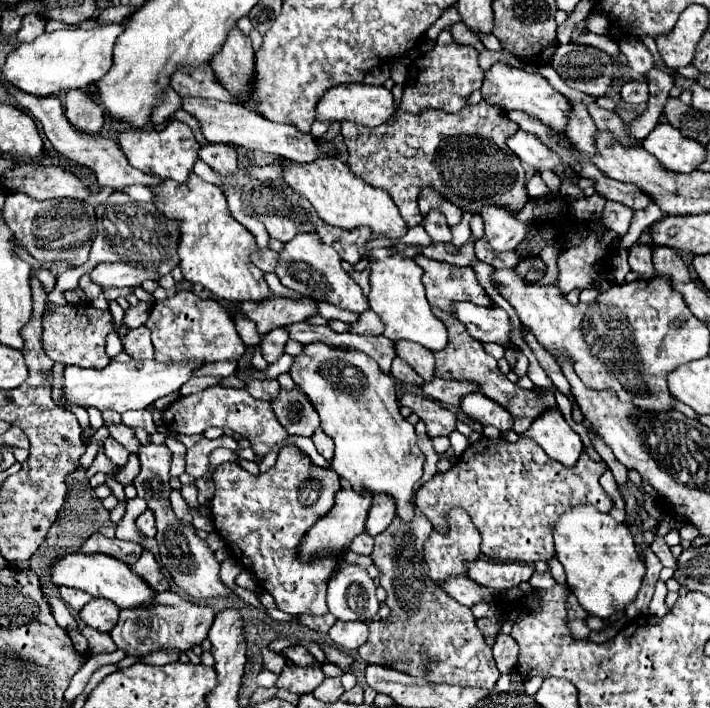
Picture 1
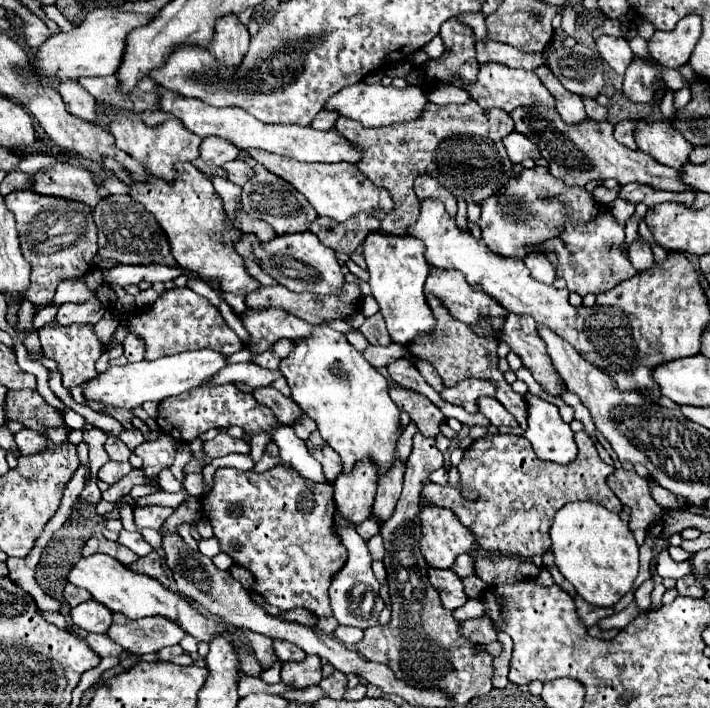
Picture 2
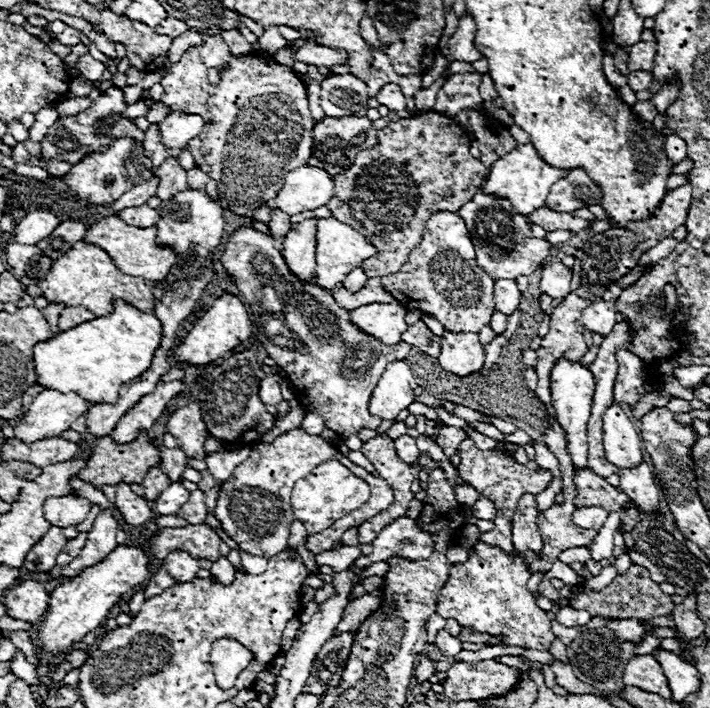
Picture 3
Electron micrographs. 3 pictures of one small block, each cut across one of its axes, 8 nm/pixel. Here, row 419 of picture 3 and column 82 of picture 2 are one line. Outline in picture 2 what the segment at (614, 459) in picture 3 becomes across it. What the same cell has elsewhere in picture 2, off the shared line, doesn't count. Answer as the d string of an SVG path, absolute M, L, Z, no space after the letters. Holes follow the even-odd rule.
M88 600L70 610L72 622L86 632L106 632L112 624L112 610L96 600Z

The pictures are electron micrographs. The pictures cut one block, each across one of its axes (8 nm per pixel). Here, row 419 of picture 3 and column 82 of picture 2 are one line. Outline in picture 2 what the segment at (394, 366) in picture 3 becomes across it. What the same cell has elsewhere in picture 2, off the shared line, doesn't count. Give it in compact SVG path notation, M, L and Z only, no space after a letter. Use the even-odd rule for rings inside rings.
M212 350L184 352L184 356L168 356L154 362L142 360L126 366L110 366L106 372L82 382L80 388L86 400L96 400L112 408L138 408L148 400L162 402L164 398L188 392L200 386L208 376L216 374L224 366L226 366L226 358L220 356L218 352Z

